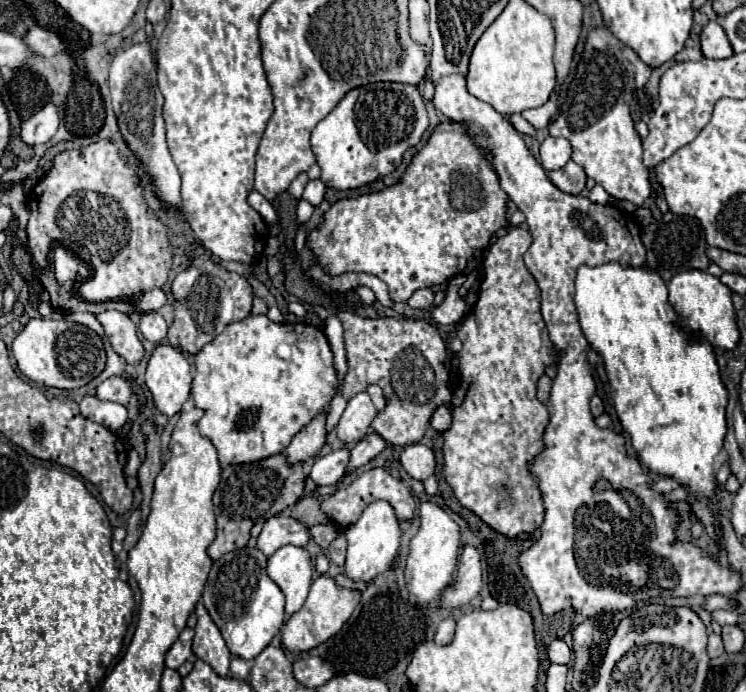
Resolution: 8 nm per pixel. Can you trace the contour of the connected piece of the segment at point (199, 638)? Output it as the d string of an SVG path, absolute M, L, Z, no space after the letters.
M198 602L196 606L196 618L198 618L198 624L196 624L196 630L194 630L196 636L192 642L194 654L200 660L208 662L218 676L226 676L230 670L230 650L202 602Z

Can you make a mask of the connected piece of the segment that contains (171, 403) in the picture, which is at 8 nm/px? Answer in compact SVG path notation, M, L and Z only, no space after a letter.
M158 344L146 368L146 386L152 392L156 408L168 418L178 414L190 396L190 384L190 362L178 348Z

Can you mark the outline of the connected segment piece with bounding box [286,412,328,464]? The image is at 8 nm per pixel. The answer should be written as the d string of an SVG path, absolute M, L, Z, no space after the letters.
M320 412L312 418L310 424L306 424L290 442L286 448L286 456L290 462L306 462L310 464L314 456L320 452L320 448L326 442L326 416L328 412Z

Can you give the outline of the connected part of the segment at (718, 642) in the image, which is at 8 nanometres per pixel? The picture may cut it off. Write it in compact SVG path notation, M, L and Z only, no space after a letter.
M714 632L708 636L708 654L710 654L710 658L718 658L720 654L724 654L722 638L718 634L714 634Z

